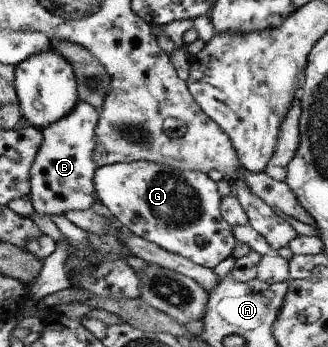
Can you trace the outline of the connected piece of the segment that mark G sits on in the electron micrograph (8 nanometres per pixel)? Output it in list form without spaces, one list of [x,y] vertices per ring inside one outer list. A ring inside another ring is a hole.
[[[138,160],[99,167],[93,182],[97,198],[134,235],[205,268],[214,269],[232,255],[237,241],[222,217],[216,182],[205,173]]]

